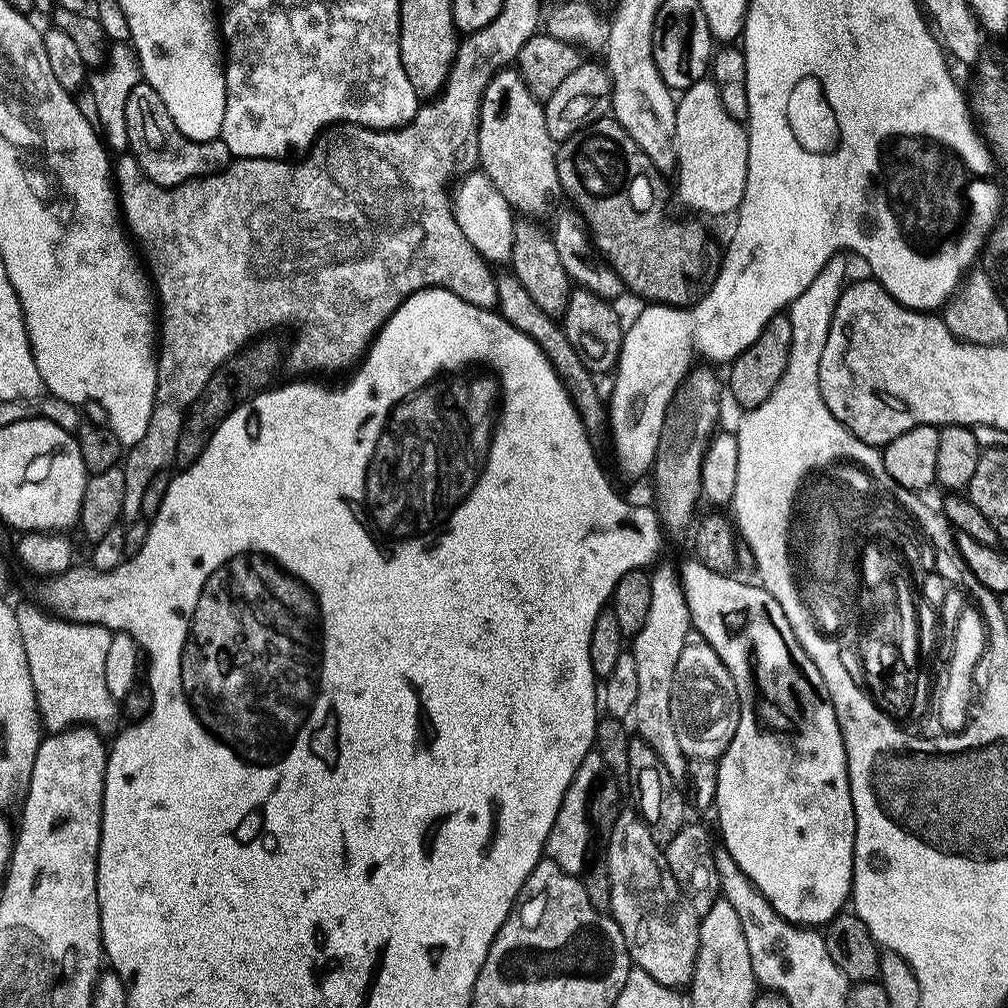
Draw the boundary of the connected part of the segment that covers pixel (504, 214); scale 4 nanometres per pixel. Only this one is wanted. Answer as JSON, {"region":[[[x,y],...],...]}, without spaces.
{"region":[[[475,171],[457,186],[456,196],[454,192],[450,200],[452,213],[456,215],[456,221],[462,228],[462,234],[466,234],[470,246],[474,246],[474,250],[478,250],[478,254],[483,260],[488,261],[492,266],[507,265],[512,259],[514,246],[516,225],[514,210],[508,205],[506,198],[502,198],[502,194],[498,194],[494,182],[490,182],[490,178],[484,175],[483,171]]]}

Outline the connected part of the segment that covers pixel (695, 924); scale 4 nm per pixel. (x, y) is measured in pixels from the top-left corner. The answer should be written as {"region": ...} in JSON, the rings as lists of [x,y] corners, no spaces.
{"region":[[[628,810],[621,811],[611,836],[607,837],[606,844],[608,844],[608,868],[606,868],[606,874],[612,883],[612,911],[610,915],[622,930],[622,938],[626,938],[626,946],[628,947],[628,953],[632,955],[633,965],[635,965],[637,969],[645,971],[650,978],[654,978],[654,980],[661,983],[662,986],[677,990],[687,989],[694,978],[696,963],[699,958],[699,932],[701,921],[693,914],[684,897],[681,896],[678,882],[674,878],[674,874],[668,865],[668,857],[665,849],[658,842],[654,842],[654,834],[652,833],[651,827],[649,827],[639,811],[636,810],[632,810],[632,812],[628,812]]]}

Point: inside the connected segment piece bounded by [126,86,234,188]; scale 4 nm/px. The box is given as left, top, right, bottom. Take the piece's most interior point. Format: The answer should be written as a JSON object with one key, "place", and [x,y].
{"place":[164,155]}

